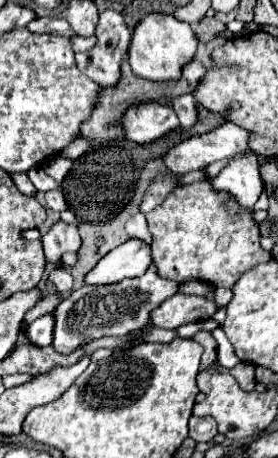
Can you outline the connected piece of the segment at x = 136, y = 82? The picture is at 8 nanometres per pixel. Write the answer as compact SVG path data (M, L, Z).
M127 60L123 62L123 78L119 82L119 86L111 86L111 88L101 88L103 90L103 98L99 98L99 106L95 106L95 114L83 124L83 130L81 130L81 136L83 138L93 138L97 142L107 142L107 140L113 140L113 138L119 138L121 136L121 128L117 126L117 122L121 120L123 112L131 106L131 104L137 104L137 102L159 102L159 104L169 104L171 98L175 96L181 96L181 94L187 94L187 92L193 92L197 82L205 76L205 68L203 64L191 60L185 68L183 68L183 76L179 80L169 80L169 82L149 82L149 80L143 80L139 76L135 76L127 64Z

